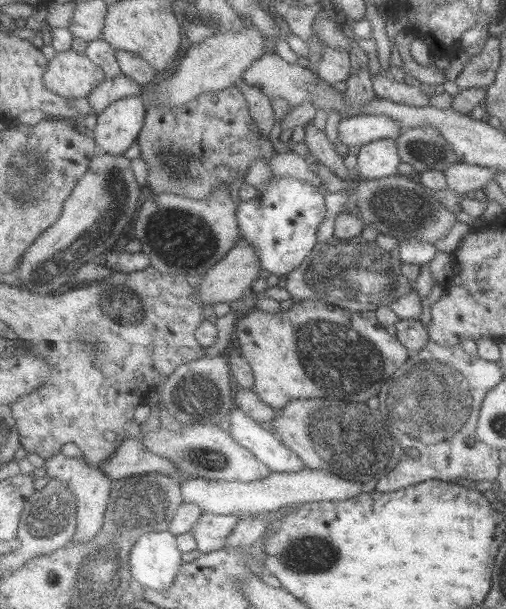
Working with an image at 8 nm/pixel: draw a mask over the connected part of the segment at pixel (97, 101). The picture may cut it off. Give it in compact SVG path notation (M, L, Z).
M121 72L113 78L104 79L87 97L95 108L95 114L99 115L117 100L141 95L144 87L126 73Z

